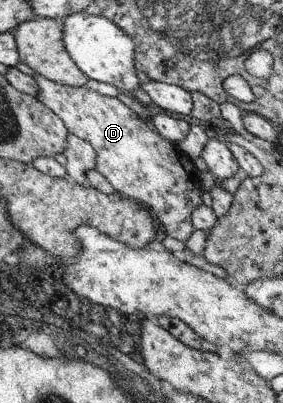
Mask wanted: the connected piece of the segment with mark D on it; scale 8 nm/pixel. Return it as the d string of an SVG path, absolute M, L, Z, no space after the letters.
M25 64L20 67L36 80L36 97L65 122L69 135L92 144L97 157L96 169L114 190L124 197L143 201L154 210L169 236L186 243L194 234L193 214L201 204L203 192L201 178L197 178L191 158L171 141L155 133L145 120L117 97L103 96L87 86L62 85L37 74Z

